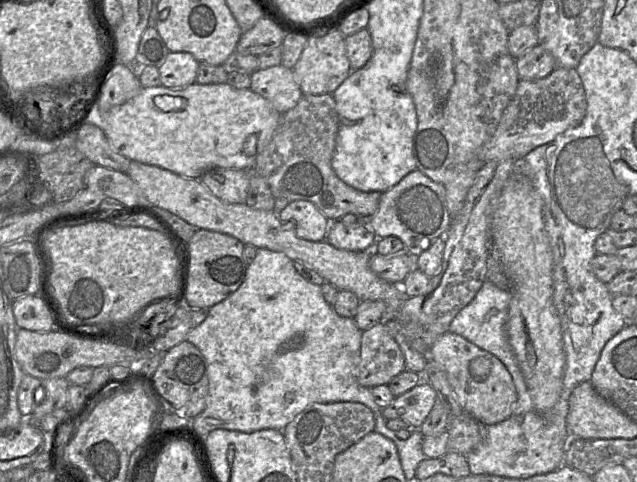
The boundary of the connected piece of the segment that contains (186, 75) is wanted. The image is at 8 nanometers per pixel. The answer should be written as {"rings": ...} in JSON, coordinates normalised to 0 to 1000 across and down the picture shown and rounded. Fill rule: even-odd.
{"rings":[[[265,108],[248,141],[253,176],[268,185],[286,185],[308,172],[312,129],[295,108]]]}

